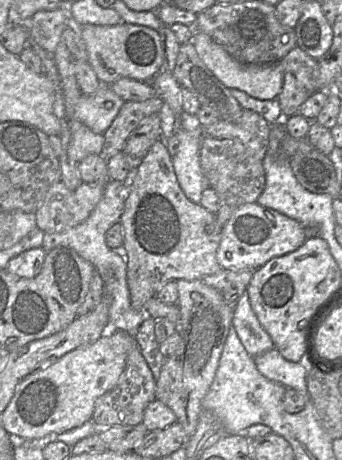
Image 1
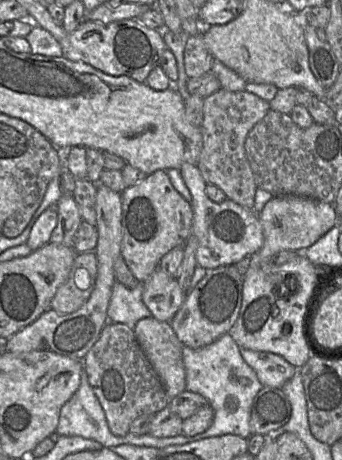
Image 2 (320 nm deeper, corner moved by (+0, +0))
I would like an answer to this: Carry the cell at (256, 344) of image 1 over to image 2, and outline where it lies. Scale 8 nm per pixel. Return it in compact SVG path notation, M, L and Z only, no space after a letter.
M240 348L240 353L244 361L255 371L263 386L282 388L299 371L283 357L272 352Z

